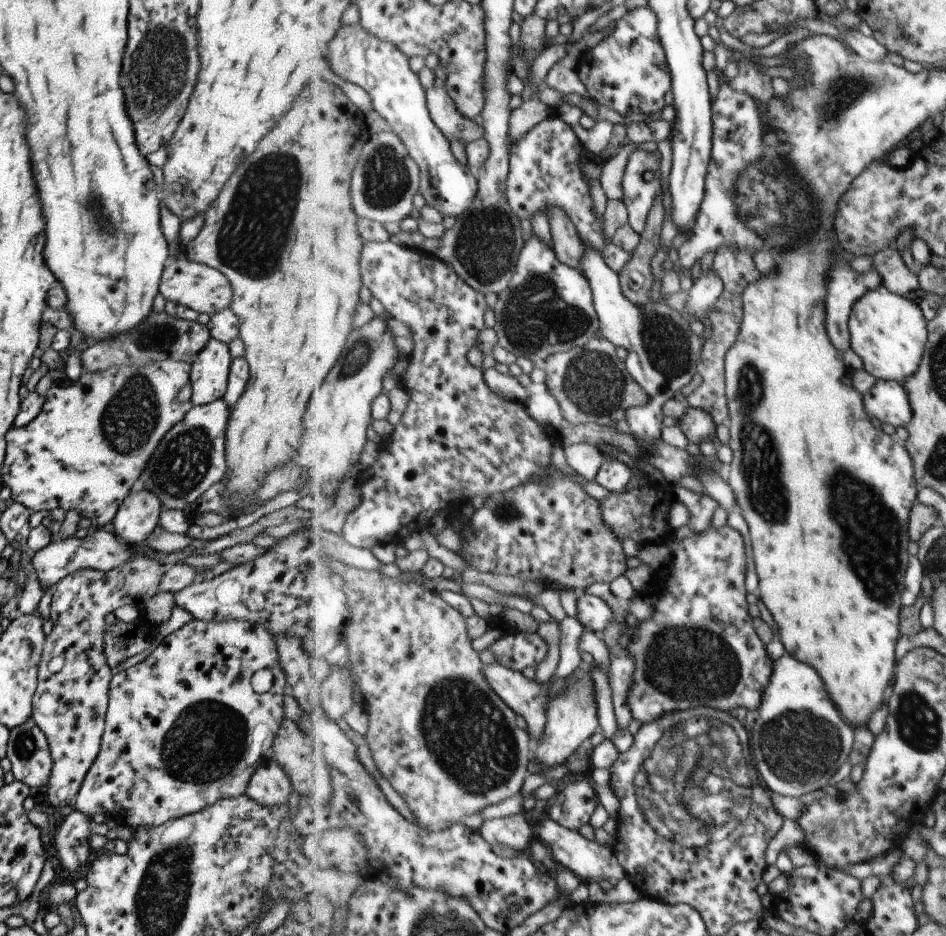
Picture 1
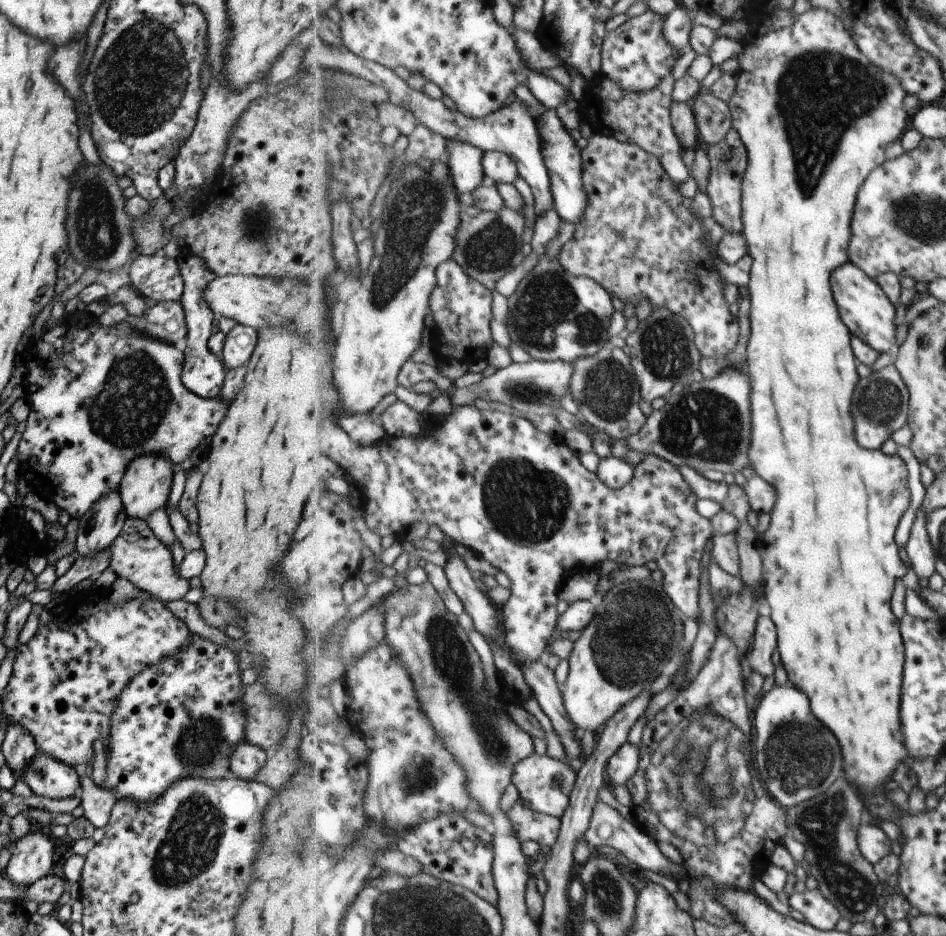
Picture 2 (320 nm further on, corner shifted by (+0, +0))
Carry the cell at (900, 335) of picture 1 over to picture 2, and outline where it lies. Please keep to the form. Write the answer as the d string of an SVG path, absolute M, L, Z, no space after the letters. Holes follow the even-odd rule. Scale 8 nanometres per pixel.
M850 260L843 264L839 272L835 272L835 300L839 300L839 310L843 322L856 337L862 338L867 344L880 353L895 353L897 342L897 308L887 296L886 290L878 281L869 276Z

